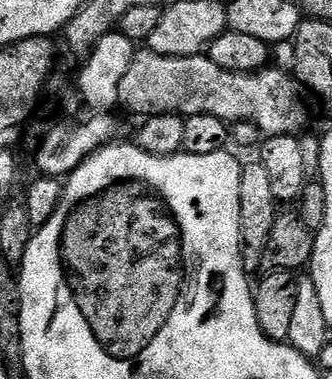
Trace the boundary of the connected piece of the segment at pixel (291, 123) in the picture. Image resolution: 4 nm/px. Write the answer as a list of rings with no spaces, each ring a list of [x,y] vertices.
[[[148,49],[138,50],[119,85],[120,110],[140,117],[155,115],[210,115],[224,123],[252,123],[262,136],[300,136],[305,127],[305,103],[292,74],[266,69],[251,75],[219,69],[204,54],[191,57],[163,57]]]

